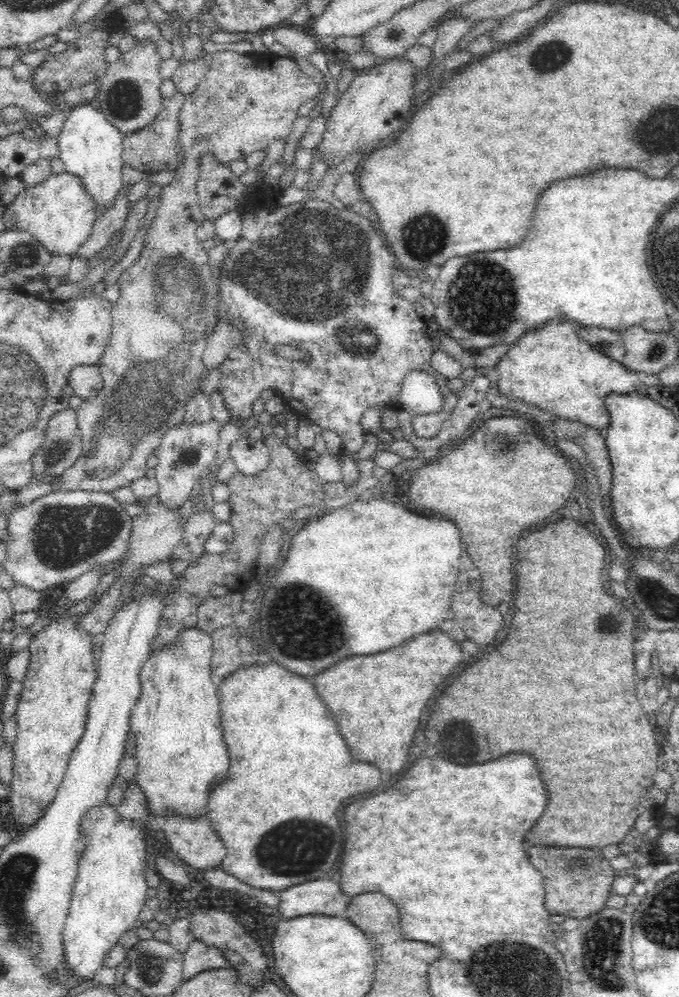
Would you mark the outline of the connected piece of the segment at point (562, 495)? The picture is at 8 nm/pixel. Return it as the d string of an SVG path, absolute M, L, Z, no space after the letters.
M499 416L484 418L482 426L455 448L452 454L446 452L446 456L438 462L427 462L410 473L410 504L440 512L460 528L462 544L481 572L480 596L487 605L498 607L496 604L510 602L512 598L512 546L516 542L514 536L518 536L520 530L526 530L534 522L544 520L552 512L556 512L562 504L566 504L570 492L576 488L576 474L568 466L566 457L562 452L546 446L534 434L528 421L512 416Z

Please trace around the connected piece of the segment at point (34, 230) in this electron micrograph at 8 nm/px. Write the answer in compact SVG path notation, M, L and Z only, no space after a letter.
M65 171L52 173L36 186L25 187L5 206L2 220L6 230L29 232L53 256L73 256L91 235L92 225L102 213L96 210L96 203L88 196L82 179Z

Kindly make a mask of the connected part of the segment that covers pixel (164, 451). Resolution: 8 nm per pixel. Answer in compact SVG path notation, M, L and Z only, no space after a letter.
M212 419L204 424L183 424L169 428L162 437L156 455L155 477L159 484L159 502L166 508L179 508L186 502L192 488L203 478L204 471L213 466L218 454L218 433L222 424Z

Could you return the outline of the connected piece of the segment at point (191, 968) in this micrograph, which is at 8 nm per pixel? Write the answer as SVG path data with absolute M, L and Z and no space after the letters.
M194 938L183 953L183 980L190 980L192 976L200 974L204 970L212 970L228 966L225 956L216 947L206 946L197 938Z

